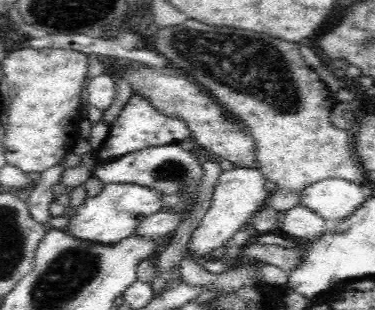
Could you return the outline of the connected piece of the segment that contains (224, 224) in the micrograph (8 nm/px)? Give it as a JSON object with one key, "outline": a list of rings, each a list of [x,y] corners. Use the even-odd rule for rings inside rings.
{"outline":[[[234,167],[231,170],[223,170],[216,182],[210,208],[204,219],[200,221],[200,226],[192,230],[192,237],[188,244],[190,251],[196,253],[196,256],[211,258],[211,253],[217,248],[228,247],[233,234],[240,230],[240,226],[250,222],[254,214],[268,204],[271,193],[267,182],[264,173],[258,168]]]}

